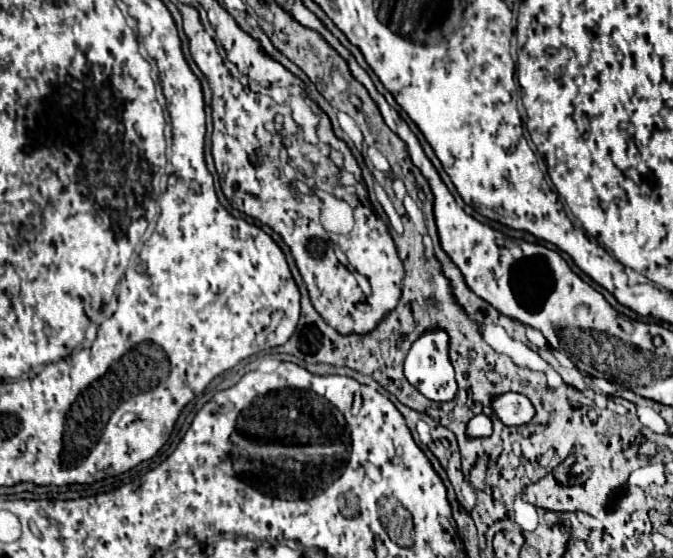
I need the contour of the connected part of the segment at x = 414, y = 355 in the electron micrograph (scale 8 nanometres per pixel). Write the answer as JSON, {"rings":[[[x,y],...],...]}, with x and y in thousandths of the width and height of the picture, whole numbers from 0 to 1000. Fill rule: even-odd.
{"rings":[[[637,590],[620,604],[602,643],[602,676],[640,719],[670,719],[676,711],[679,686],[667,647],[667,600],[661,590]]]}

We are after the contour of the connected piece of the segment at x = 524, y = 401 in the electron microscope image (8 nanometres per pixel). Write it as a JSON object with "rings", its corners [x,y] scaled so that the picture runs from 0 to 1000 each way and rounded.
{"rings":[[[759,701],[736,711],[730,719],[730,733],[744,751],[744,758],[756,762],[756,765],[780,762],[795,744],[795,733],[792,733],[789,719],[780,708],[759,704]]]}

